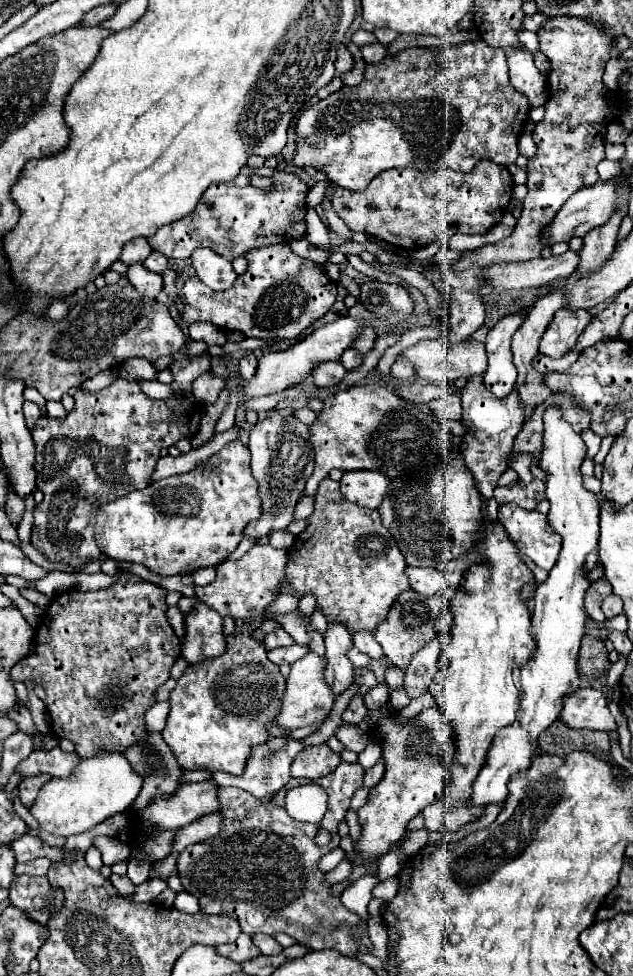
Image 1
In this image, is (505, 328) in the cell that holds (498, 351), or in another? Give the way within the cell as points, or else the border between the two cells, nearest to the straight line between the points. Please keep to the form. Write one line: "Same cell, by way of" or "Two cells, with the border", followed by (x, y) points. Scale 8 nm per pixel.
Same cell, by way of (500, 350)

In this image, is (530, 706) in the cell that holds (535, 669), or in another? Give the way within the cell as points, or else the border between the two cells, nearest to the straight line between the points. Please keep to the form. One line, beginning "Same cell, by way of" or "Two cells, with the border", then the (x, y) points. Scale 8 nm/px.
Same cell, by way of (532, 688)

